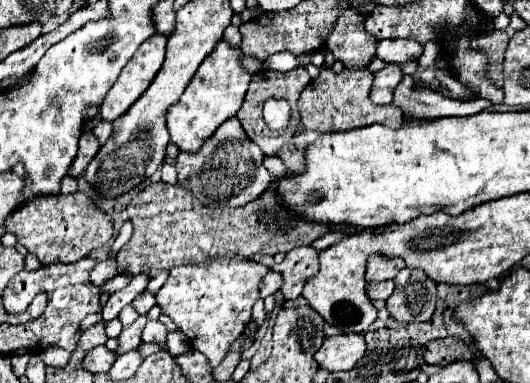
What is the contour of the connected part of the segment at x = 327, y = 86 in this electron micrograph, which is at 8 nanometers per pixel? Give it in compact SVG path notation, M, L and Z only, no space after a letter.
M321 69L319 77L305 87L305 91L297 101L307 131L337 133L337 131L367 127L373 123L399 129L403 125L403 113L395 105L373 105L369 101L371 83L373 83L373 73L367 69L343 69L341 73L333 73L331 69Z

